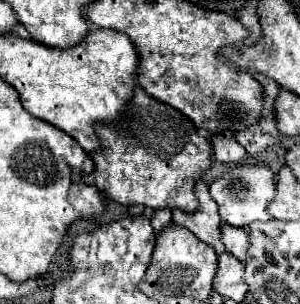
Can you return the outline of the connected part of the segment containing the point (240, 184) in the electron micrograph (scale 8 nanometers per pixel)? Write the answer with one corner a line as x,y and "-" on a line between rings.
232,165
228,171
210,185
210,195
220,207
220,217
224,223
232,227
244,227
254,221
270,221
270,213
266,211
268,203
274,199
274,175
264,165

